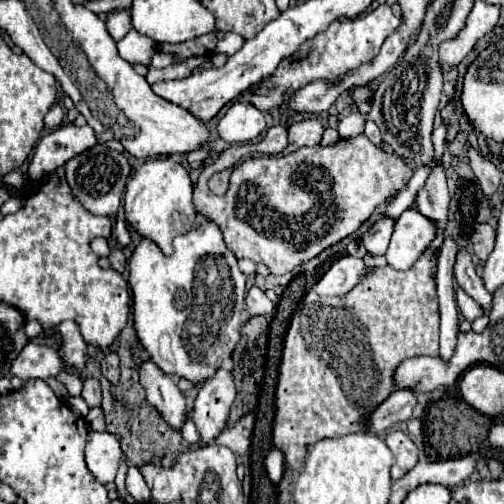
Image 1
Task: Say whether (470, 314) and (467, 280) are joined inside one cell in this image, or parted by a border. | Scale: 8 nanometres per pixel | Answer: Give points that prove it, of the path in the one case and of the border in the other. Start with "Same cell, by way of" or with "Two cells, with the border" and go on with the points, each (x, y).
Two cells, with the border (456, 287), (462, 288), (484, 310)

